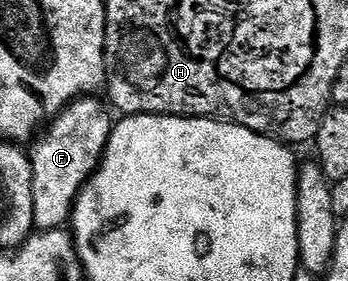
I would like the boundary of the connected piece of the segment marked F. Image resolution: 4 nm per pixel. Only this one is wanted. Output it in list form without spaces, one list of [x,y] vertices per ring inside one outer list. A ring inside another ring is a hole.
[[[84,96],[64,106],[30,147],[35,230],[58,230],[68,225],[75,199],[103,161],[113,118],[107,115],[108,107],[97,99],[95,96]]]

